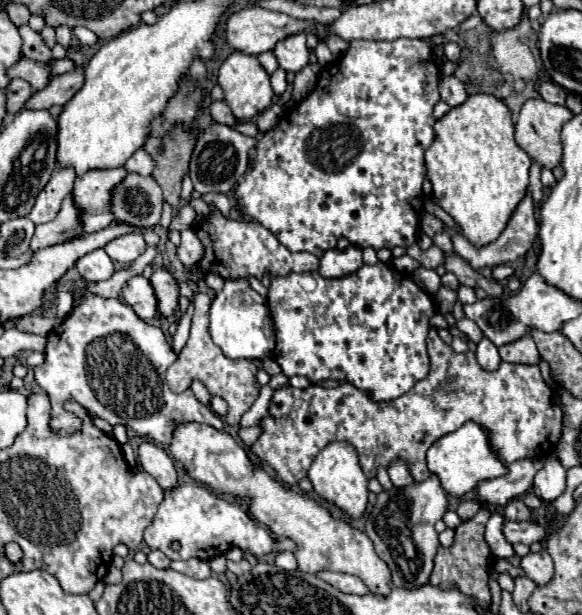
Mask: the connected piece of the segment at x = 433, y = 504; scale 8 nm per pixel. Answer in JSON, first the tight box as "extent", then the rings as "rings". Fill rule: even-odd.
{"extent":[364,475,448,587],"rings":[[[430,475],[426,481],[410,483],[406,487],[392,487],[390,491],[378,493],[374,507],[366,517],[364,533],[372,539],[378,557],[386,561],[386,565],[390,567],[392,583],[396,587],[420,587],[428,583],[434,567],[434,557],[440,547],[434,523],[442,519],[442,515],[446,513],[446,507],[448,507],[446,491],[442,489],[436,475]],[[380,521],[392,521],[392,527],[396,527],[396,533],[398,533],[398,541],[394,541],[394,535],[390,535],[390,541],[384,541],[378,535],[376,527]]]}

